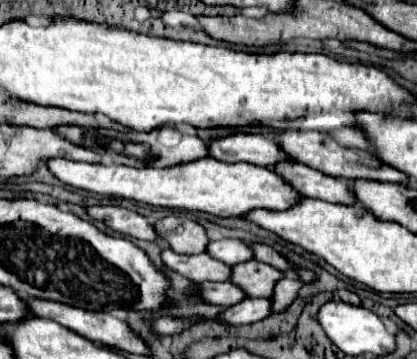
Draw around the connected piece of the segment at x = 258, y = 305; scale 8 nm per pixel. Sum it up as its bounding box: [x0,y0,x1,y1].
[220,298,272,326]

